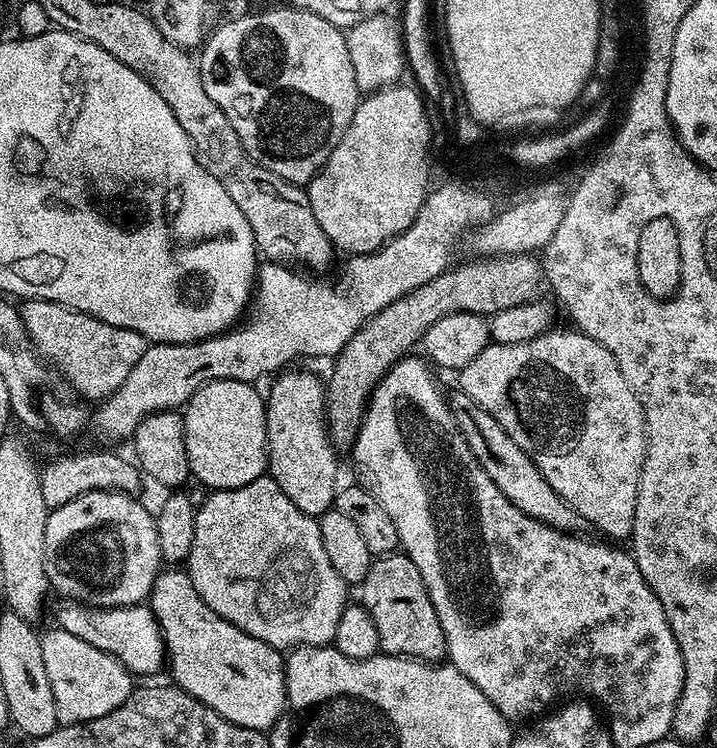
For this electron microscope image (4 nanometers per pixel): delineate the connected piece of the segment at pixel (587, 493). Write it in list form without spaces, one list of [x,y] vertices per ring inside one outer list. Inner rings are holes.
[[[549,330],[541,336],[535,336],[533,340],[517,344],[488,343],[482,350],[482,354],[478,354],[478,358],[474,358],[474,362],[459,369],[459,387],[467,396],[474,398],[474,402],[480,404],[482,410],[486,410],[490,414],[494,414],[494,418],[498,418],[498,426],[502,426],[502,430],[506,430],[506,434],[510,434],[510,438],[514,438],[514,442],[518,442],[518,446],[522,446],[522,450],[526,450],[526,454],[534,462],[534,466],[538,466],[542,478],[546,478],[546,482],[550,482],[553,490],[562,498],[566,498],[569,506],[576,510],[592,528],[593,526],[601,528],[606,535],[613,536],[613,538],[608,538],[616,542],[624,542],[631,537],[634,526],[634,506],[638,502],[638,482],[642,474],[646,442],[648,441],[644,436],[644,411],[634,390],[630,390],[630,382],[626,382],[626,378],[622,378],[622,370],[618,370],[618,362],[614,362],[614,354],[610,354],[610,350],[606,350],[606,346],[602,346],[594,338],[585,336],[579,330],[556,331]]]

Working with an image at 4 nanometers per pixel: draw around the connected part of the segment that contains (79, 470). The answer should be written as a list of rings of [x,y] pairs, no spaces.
[[[72,452],[69,456],[60,456],[39,469],[42,502],[51,510],[74,502],[74,498],[87,492],[139,493],[142,473],[129,457],[128,460],[116,452]]]

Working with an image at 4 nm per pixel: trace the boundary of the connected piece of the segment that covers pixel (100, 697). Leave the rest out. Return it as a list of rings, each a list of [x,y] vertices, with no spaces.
[[[52,626],[48,633],[44,632],[40,645],[42,662],[46,662],[46,678],[50,678],[50,690],[54,692],[54,710],[58,710],[61,725],[102,718],[102,714],[118,710],[131,694],[134,687],[132,673],[124,669],[118,658],[98,650],[98,646],[74,638],[74,634],[59,626]]]

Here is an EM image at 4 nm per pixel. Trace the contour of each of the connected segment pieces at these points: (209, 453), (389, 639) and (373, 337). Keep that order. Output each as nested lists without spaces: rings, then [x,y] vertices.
[[[212,380],[191,396],[182,409],[184,437],[188,455],[188,471],[205,484],[205,489],[237,488],[265,475],[268,467],[268,439],[266,438],[266,400],[255,392],[255,387],[237,380]]]
[[[393,554],[382,556],[372,561],[370,574],[358,585],[359,603],[374,618],[374,626],[378,626],[380,652],[389,656],[412,656],[415,660],[440,662],[445,659],[448,647],[442,634],[442,622],[438,622],[438,614],[434,610],[434,602],[430,602],[430,594],[422,582],[422,574],[418,574],[418,566],[409,556]]]
[[[501,254],[475,259],[470,264],[457,263],[449,267],[438,278],[426,282],[426,286],[418,286],[418,290],[390,302],[390,306],[368,319],[334,357],[333,364],[336,365],[332,368],[332,377],[327,377],[324,398],[326,427],[333,448],[351,449],[360,423],[364,421],[364,410],[368,407],[372,391],[406,350],[415,349],[412,347],[423,341],[426,330],[434,326],[434,322],[459,312],[473,312],[476,316],[491,318],[498,310],[510,310],[510,306],[537,299],[539,292],[536,291],[540,284],[542,288],[542,264],[535,255]]]

